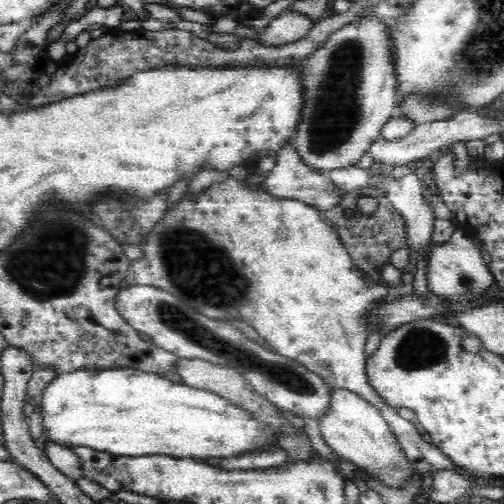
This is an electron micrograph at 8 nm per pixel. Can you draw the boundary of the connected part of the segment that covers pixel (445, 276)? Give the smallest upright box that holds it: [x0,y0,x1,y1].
[427,229,494,297]

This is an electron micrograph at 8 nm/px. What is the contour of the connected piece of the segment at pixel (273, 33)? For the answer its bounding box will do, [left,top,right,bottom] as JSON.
[259,11,312,47]

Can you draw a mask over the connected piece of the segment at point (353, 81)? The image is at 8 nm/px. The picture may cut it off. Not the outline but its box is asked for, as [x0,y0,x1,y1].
[292,3,401,171]

